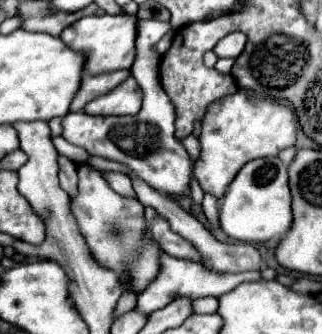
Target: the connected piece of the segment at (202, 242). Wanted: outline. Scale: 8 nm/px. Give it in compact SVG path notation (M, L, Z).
M131 174L129 178L131 178L131 182L133 182L133 190L135 190L135 194L137 194L137 200L139 200L143 206L155 208L157 214L163 216L163 218L169 222L171 230L175 230L177 234L185 236L185 238L201 252L203 264L205 264L209 270L213 270L213 272L245 272L245 270L259 270L261 256L259 256L259 252L257 252L251 244L223 244L223 242L217 242L217 240L213 238L213 234L211 234L201 222L197 222L191 214L187 214L187 212L177 204L177 200L173 200L173 198L169 198L169 196L157 192L157 190L153 190L149 184L145 184L145 182L143 182L141 178L137 178L135 174Z

